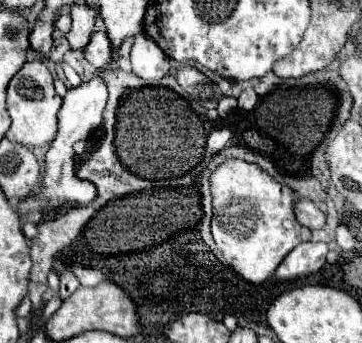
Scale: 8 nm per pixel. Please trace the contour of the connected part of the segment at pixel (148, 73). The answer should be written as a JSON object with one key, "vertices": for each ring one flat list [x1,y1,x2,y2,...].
{"vertices":[[145,31,135,35,135,43,131,47,131,67,141,79,161,79,171,69,169,57,165,57]]}

